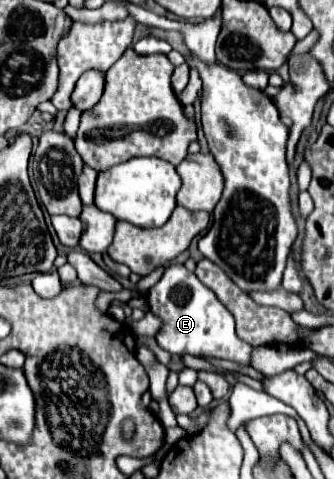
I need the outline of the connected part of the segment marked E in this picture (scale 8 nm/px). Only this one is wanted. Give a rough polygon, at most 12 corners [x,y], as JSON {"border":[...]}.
{"border":[[183,264],[147,292],[169,354],[251,366],[232,314]]}

